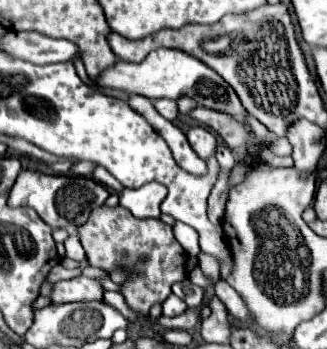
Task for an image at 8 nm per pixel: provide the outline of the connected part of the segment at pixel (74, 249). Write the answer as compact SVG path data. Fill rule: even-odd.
M70 234L68 236L68 240L64 242L64 246L66 246L66 258L72 258L72 260L76 260L76 262L82 262L86 256L84 256L84 248L82 248L82 244L78 242L78 236L76 234Z

